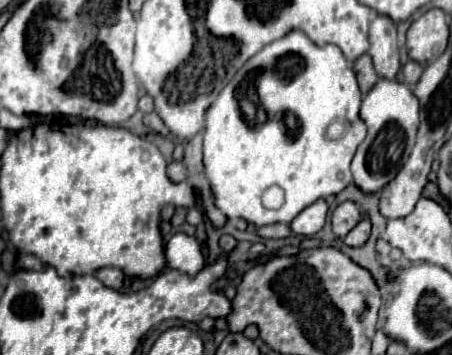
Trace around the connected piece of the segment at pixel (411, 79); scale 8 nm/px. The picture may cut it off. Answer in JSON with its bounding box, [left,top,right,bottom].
[404,62,422,86]

